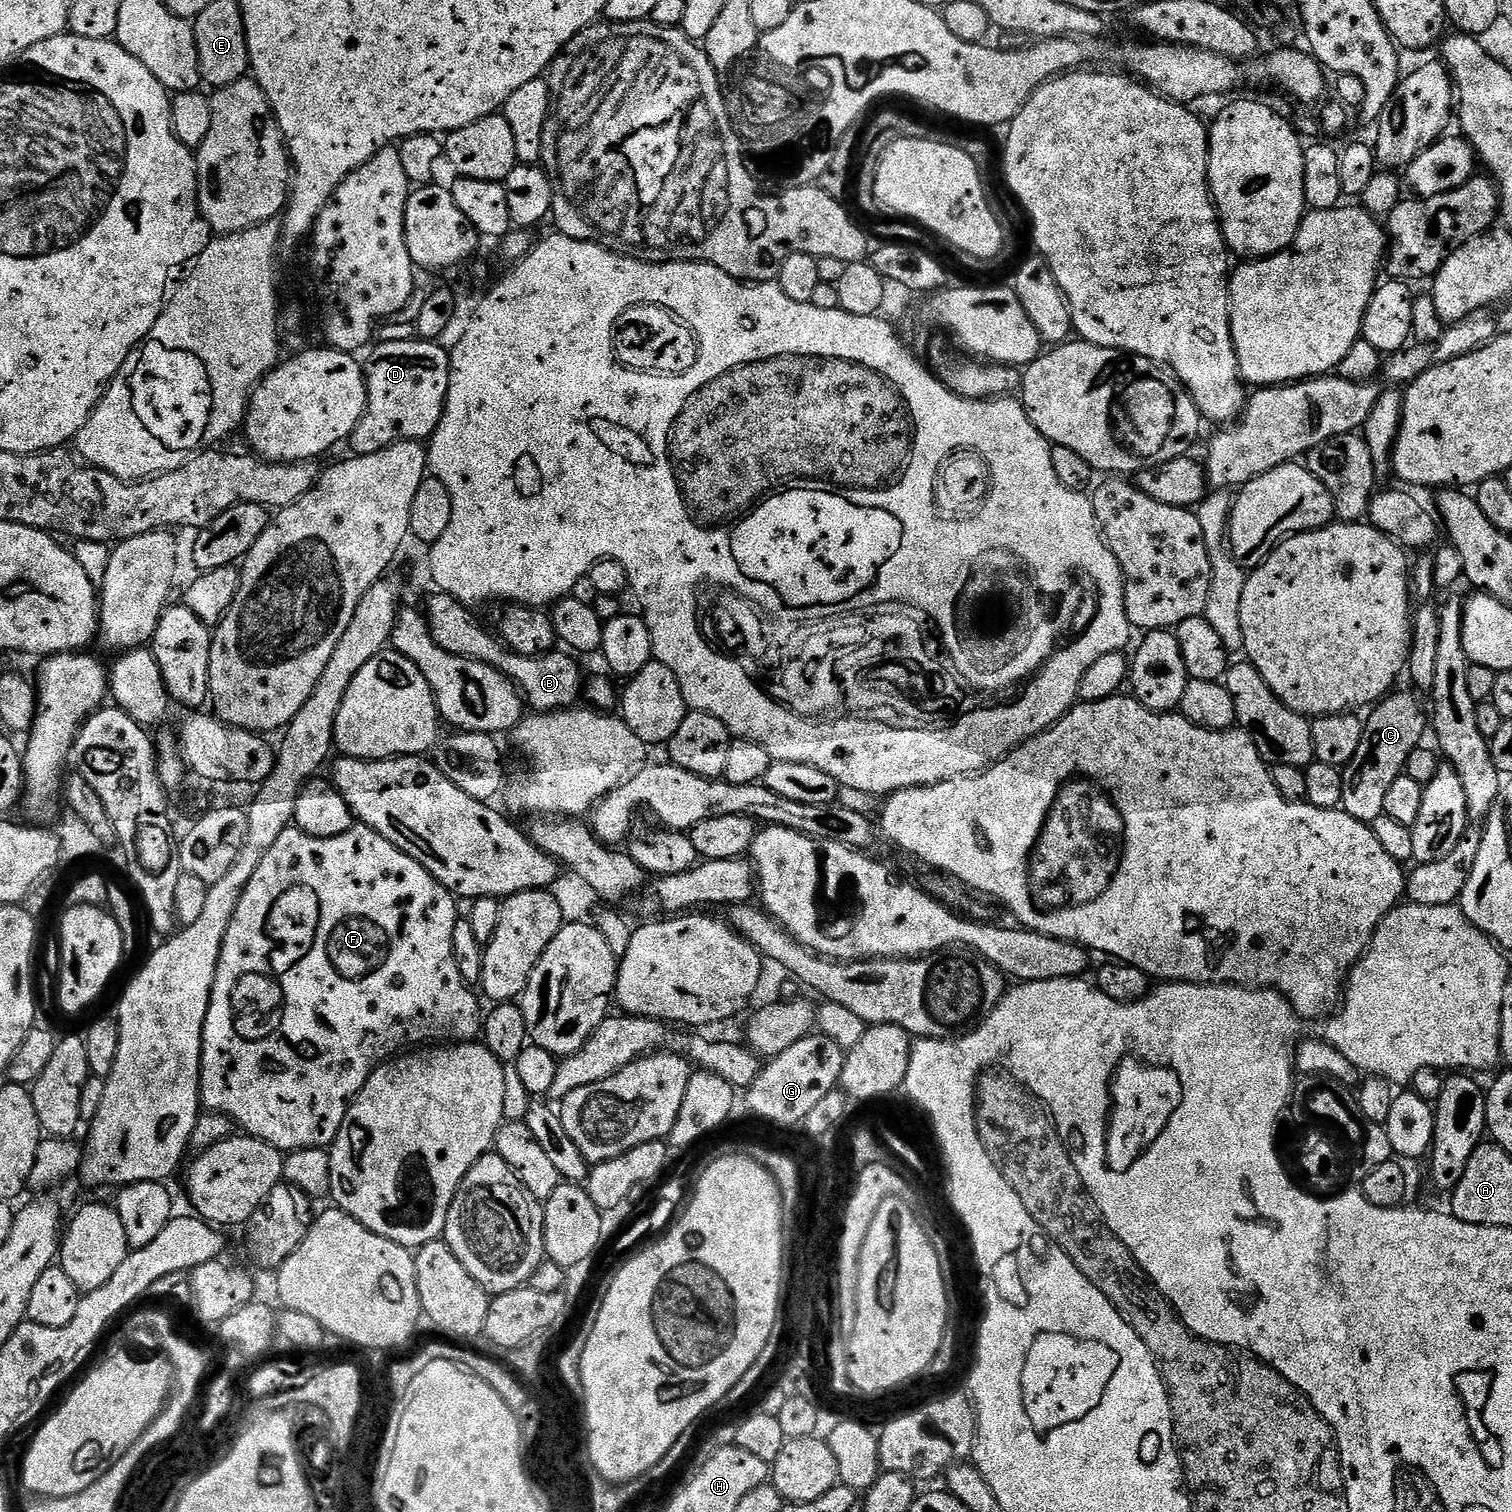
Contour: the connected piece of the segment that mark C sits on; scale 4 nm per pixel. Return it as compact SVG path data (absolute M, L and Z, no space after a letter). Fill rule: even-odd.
M1393 691L1384 697L1367 713L1364 720L1362 743L1359 744L1354 758L1342 769L1342 802L1340 808L1350 818L1358 818L1358 822L1371 826L1374 818L1384 815L1386 794L1390 785L1397 778L1405 775L1404 767L1414 749L1421 747L1424 731L1430 728L1430 716L1424 704L1415 691Z

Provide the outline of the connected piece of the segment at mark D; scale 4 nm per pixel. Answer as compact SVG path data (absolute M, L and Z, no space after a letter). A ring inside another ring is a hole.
M411 339L377 343L367 353L368 361L363 361L368 401L350 437L351 451L357 456L374 454L403 440L427 441L442 418L452 369L449 349L440 342Z

